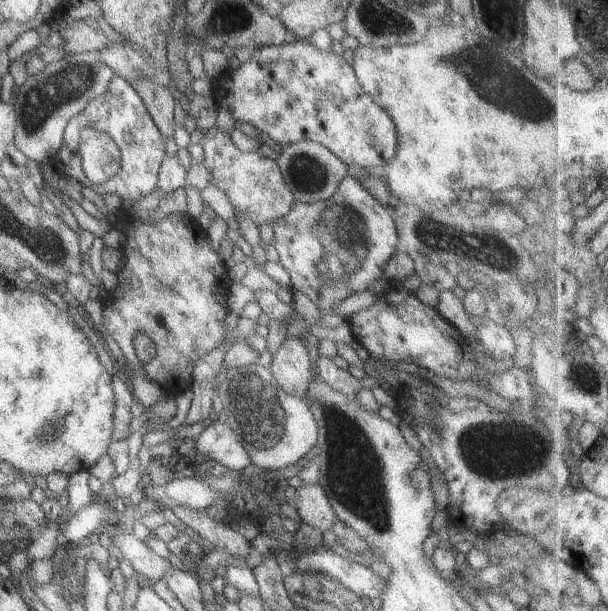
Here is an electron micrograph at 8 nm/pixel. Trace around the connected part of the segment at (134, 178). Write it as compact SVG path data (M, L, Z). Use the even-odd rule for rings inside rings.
M113 77L108 80L106 90L98 96L94 96L90 102L86 102L84 110L74 114L64 128L64 133L55 154L58 164L64 165L64 176L76 180L83 188L90 188L98 195L115 194L122 201L138 201L147 199L155 189L157 172L164 154L164 142L153 118L148 114L142 99L138 93L122 77ZM90 126L98 132L106 134L119 148L119 171L104 180L101 184L92 185L88 178L84 177L81 170L81 162L78 160L77 147L80 128Z

